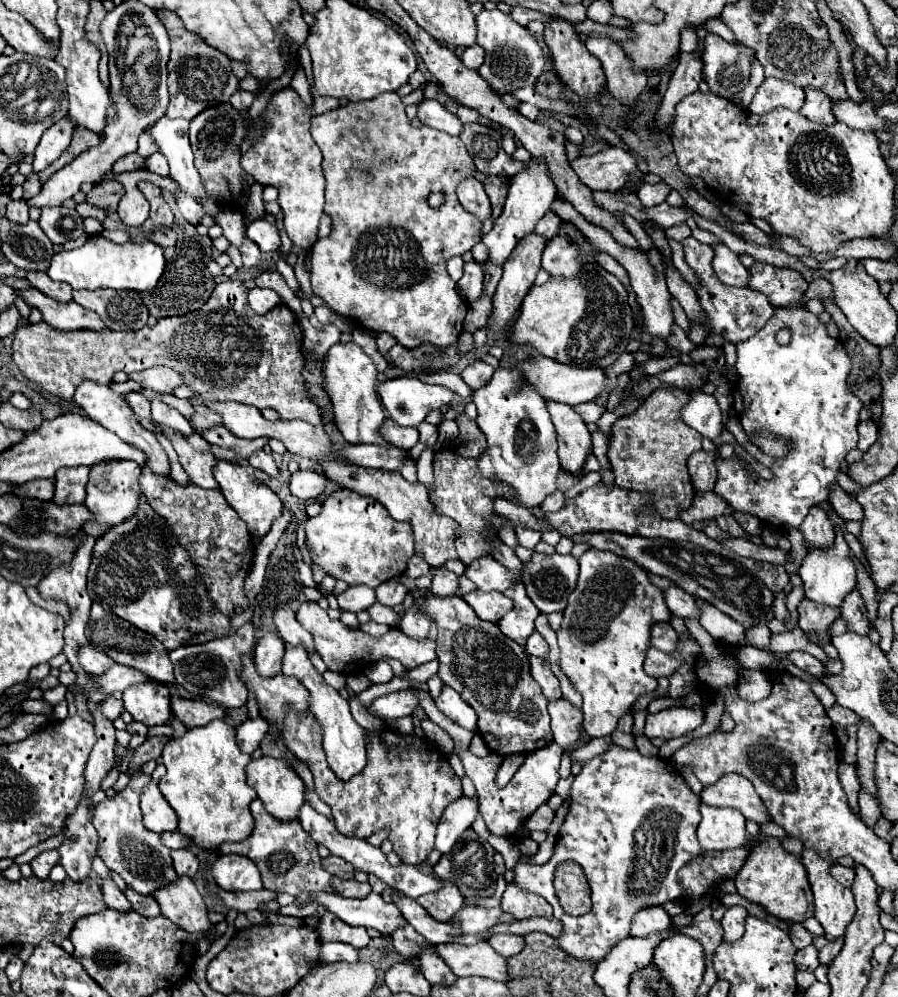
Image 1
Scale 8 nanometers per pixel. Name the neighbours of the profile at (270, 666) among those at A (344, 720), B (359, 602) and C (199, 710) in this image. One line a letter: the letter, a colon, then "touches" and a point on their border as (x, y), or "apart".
A: touches (283, 658)
B: apart
C: apart

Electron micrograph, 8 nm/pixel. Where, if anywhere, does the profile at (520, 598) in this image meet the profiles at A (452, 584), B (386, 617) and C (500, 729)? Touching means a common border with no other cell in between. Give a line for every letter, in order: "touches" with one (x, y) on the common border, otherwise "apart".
A: apart
B: apart
C: touches (508, 636)

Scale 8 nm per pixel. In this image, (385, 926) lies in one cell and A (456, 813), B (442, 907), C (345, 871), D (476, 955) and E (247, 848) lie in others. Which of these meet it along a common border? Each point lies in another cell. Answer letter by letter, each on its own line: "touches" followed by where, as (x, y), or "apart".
A: apart
B: apart
C: apart
D: apart
E: touches (340, 894)

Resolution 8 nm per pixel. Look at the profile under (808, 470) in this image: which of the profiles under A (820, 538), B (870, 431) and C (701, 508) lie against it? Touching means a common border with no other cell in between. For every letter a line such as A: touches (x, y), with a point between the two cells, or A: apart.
A: touches (806, 515)
B: touches (858, 434)
C: touches (724, 500)

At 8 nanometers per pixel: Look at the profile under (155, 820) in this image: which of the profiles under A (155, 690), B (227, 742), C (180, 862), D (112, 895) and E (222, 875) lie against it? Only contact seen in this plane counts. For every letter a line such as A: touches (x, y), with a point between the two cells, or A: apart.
A: apart
B: touches (165, 798)
C: apart
D: apart
E: apart

